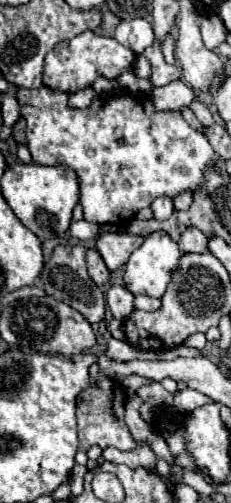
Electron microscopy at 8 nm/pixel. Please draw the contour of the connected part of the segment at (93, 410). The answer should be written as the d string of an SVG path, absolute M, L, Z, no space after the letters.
M96 363L90 365L88 373L90 373L90 385L76 399L76 405L78 405L78 411L76 411L78 449L88 451L92 445L98 445L100 449L116 447L120 451L134 451L138 447L150 447L148 441L136 441L126 427L126 421L124 421L124 403L126 403L124 387L118 381L104 375L100 371L100 365L96 365Z

